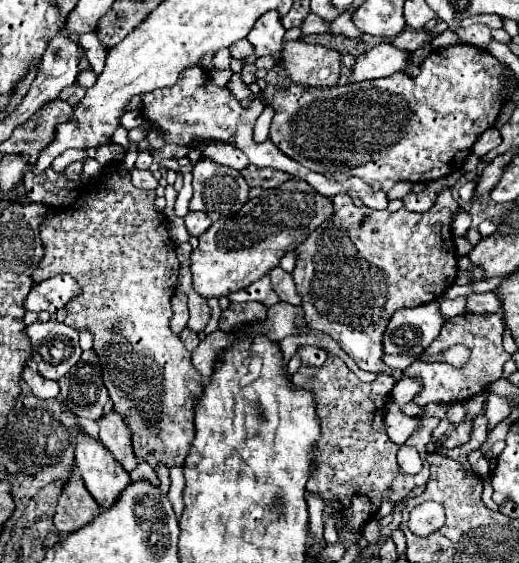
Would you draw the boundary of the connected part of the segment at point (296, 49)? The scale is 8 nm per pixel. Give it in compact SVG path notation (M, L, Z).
M284 41L280 67L294 83L310 87L332 87L340 77L340 65L342 55L334 49L302 41Z

